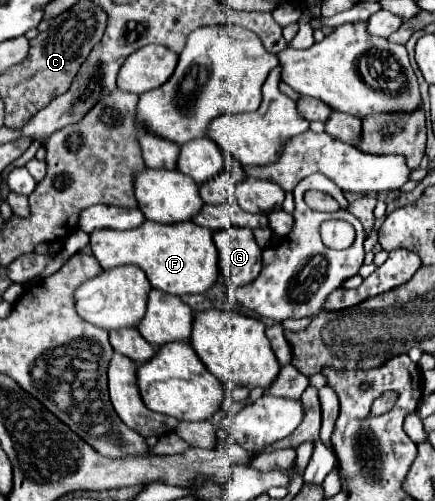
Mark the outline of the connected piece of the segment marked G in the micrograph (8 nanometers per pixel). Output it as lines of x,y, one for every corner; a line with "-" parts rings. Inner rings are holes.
229,227
229,231
213,233
219,249
219,270
224,279
235,287
249,285
263,269
261,247
255,243
253,231

